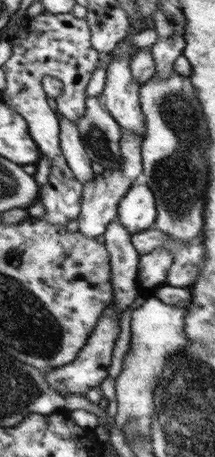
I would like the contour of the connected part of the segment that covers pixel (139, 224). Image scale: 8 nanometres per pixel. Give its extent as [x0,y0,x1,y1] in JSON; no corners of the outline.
[116,184,157,234]

